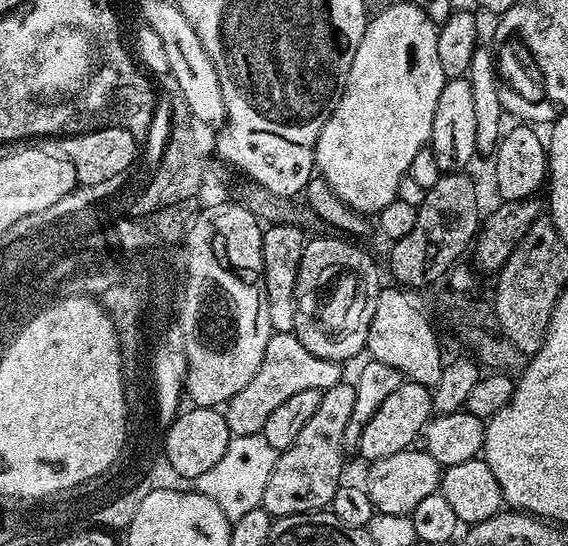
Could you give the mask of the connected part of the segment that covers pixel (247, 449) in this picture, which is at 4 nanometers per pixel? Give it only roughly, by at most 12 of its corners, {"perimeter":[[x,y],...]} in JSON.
{"perimeter":[[232,436],[193,482],[227,519],[260,507],[277,453],[258,436]]}

